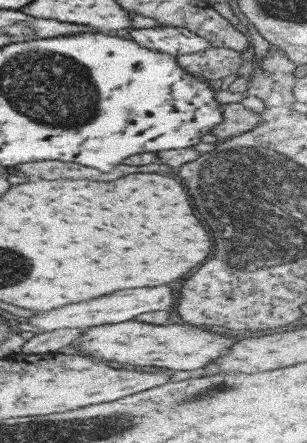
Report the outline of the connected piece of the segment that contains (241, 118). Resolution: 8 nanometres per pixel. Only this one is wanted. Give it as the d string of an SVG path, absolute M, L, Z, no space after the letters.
M240 103L220 104L220 111L222 122L210 130L218 140L248 132L250 128L256 128L256 124L260 122L260 115L256 111L245 109Z

